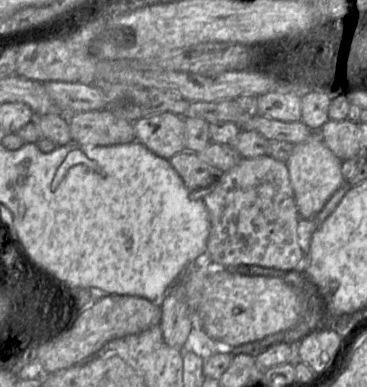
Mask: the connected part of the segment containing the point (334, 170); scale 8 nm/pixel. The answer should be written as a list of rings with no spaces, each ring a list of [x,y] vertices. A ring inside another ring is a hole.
[[[315,133],[306,141],[296,144],[285,164],[294,191],[299,218],[314,218],[345,182],[341,173],[342,161],[323,143],[319,133]]]

